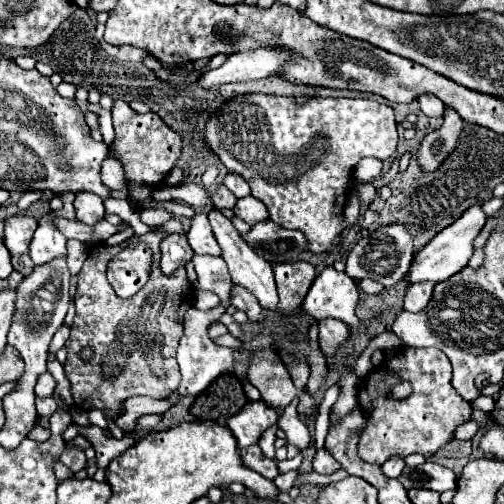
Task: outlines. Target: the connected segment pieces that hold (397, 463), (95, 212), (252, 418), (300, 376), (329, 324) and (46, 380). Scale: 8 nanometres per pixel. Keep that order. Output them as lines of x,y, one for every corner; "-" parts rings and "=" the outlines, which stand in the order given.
399,456
389,458
389,460
381,466
381,470
383,470
383,474
385,474
387,478
399,478
401,472
403,472
403,468
405,468
405,462
403,462
403,458
399,458
=
79,192
79,196
75,196
75,200
73,200
73,206
75,206
75,218
89,226
103,220
103,214
105,214
103,200
99,200
99,196
95,196
95,194
=
249,402
243,406
239,414
229,418
227,426
235,436
239,448
247,448
251,444
257,444
263,430
273,426
275,422
277,422
277,412
271,410
265,402
=
295,362
295,364
289,366
289,372
291,372
291,378
293,378
293,384
299,390
305,390
305,384
307,384
307,378
309,378
309,366
305,362
=
327,318
327,320
319,320
319,342
321,342
321,350
329,356
337,354
339,344
349,336
349,330
343,322
335,320
335,318
=
43,372
43,374
39,374
37,384
35,384
35,396
39,396
39,398
53,396
55,386
57,386
57,382
55,382
55,378
51,376
51,372

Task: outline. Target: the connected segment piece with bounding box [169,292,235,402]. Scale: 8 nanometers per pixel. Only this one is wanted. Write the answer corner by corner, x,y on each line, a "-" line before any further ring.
229,292
229,300
227,302
219,302
215,308
211,310
197,310
191,308
185,316
185,332
181,336
181,344
179,344
179,352
177,352
177,360
179,360
179,368
181,368
181,386
179,390
175,390
169,400
179,402
187,396
197,396
199,392
203,392
213,380
217,380
223,374
231,374
233,372
233,364
235,364
235,356
233,356
233,348
225,348
225,346
217,346
209,336
207,330
211,324
219,322
219,318
225,314
225,310
231,306
231,296
233,292

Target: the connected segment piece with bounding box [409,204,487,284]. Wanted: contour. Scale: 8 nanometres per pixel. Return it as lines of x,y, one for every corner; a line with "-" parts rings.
475,204
471,208
467,208
467,212
463,212
461,218
455,220
455,224
447,226
445,230
441,230
435,240
431,240
413,260
411,266
411,274
409,274
409,284
413,282
423,282
423,280
431,280
431,282
443,282
447,278
451,278
453,274
457,274
461,268
467,266
469,258
473,256
473,240
477,238
477,234
481,232
481,228
487,222
487,214
483,212
481,204

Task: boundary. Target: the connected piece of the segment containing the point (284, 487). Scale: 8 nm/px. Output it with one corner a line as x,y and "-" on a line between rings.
291,470
291,472
285,472
285,474
279,474
273,482
275,486
281,490
281,492
289,492
289,488
293,486
293,480
299,476
299,470

